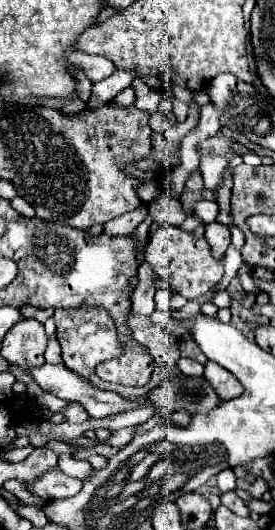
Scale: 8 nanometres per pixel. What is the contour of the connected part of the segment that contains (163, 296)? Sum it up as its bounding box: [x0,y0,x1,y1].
[154,289,172,311]

